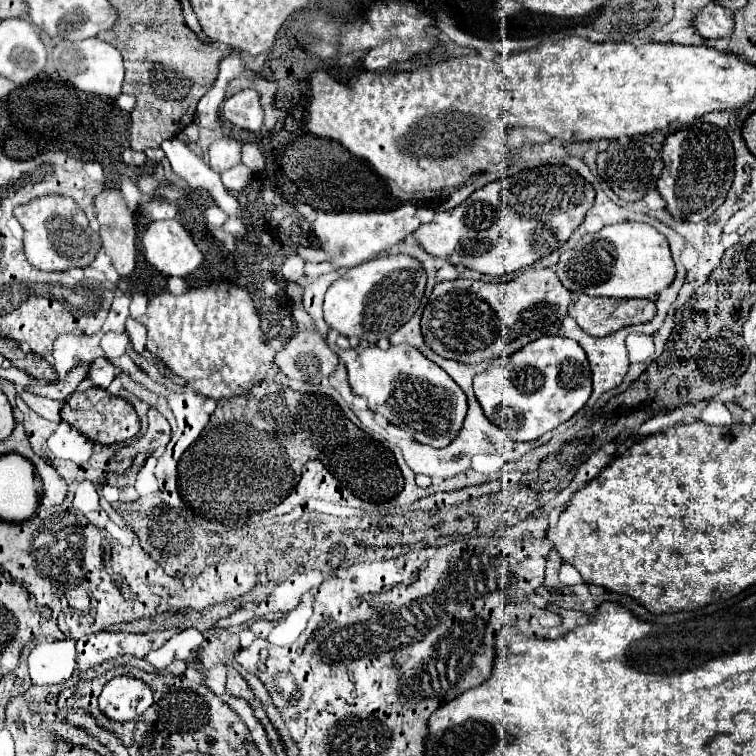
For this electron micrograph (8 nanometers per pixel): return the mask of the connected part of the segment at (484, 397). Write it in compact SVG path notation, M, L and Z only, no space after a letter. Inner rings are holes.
M540 336L538 340L526 344L512 356L494 358L492 364L474 376L474 394L484 410L484 416L498 424L512 440L530 442L540 438L542 434L554 430L558 424L572 418L590 398L592 392L592 374L588 368L586 354L582 346L566 336Z

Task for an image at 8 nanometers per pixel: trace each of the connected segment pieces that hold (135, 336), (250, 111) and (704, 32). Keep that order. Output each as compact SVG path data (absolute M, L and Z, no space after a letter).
M132 316L126 320L126 332L130 336L130 342L134 346L136 352L144 352L144 346L146 346L146 326L136 322Z
M238 90L234 96L230 96L224 102L224 118L230 120L234 126L258 132L262 128L264 112L258 102L258 92L256 90Z
M708 4L704 12L698 14L696 30L702 38L730 38L734 32L734 12L722 8L720 4Z

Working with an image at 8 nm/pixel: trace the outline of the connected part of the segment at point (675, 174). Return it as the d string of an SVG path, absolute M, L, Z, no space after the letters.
M698 122L690 128L670 134L662 146L662 162L664 162L664 170L658 178L658 192L664 198L666 210L672 216L682 218L686 222L702 222L706 220L706 216L714 214L722 206L734 178L734 148L728 134L722 128Z

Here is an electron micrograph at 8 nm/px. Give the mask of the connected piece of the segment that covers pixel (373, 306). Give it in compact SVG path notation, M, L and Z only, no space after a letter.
M380 254L374 260L346 270L346 274L328 288L324 300L324 320L338 334L356 336L362 342L376 344L380 338L388 338L390 334L394 334L402 324L406 324L406 320L410 320L410 316L414 316L414 312L420 306L420 300L424 298L426 280L426 270L420 264L420 260L408 254Z

